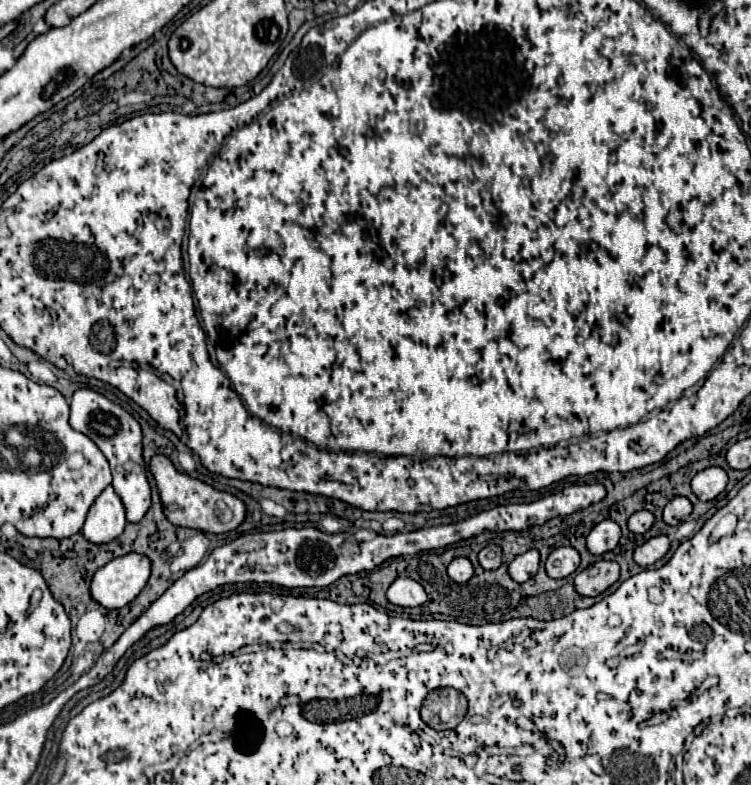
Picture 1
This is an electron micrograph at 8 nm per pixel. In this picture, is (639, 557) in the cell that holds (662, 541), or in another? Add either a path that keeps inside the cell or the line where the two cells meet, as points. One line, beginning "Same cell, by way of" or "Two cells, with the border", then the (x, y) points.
Same cell, by way of (653, 554)

